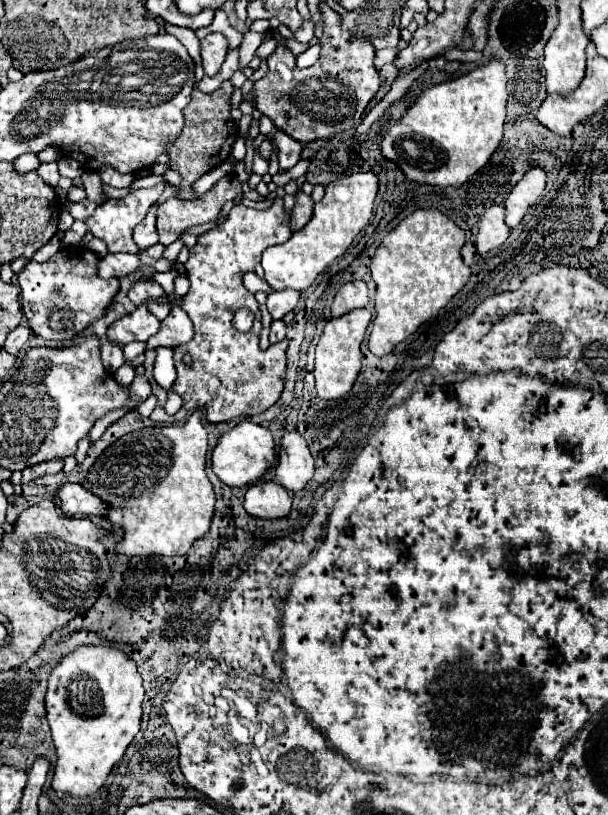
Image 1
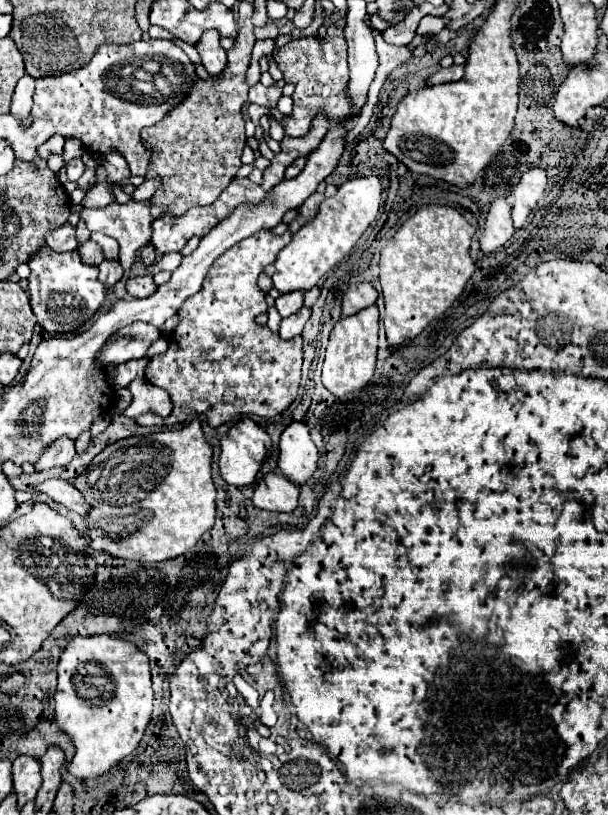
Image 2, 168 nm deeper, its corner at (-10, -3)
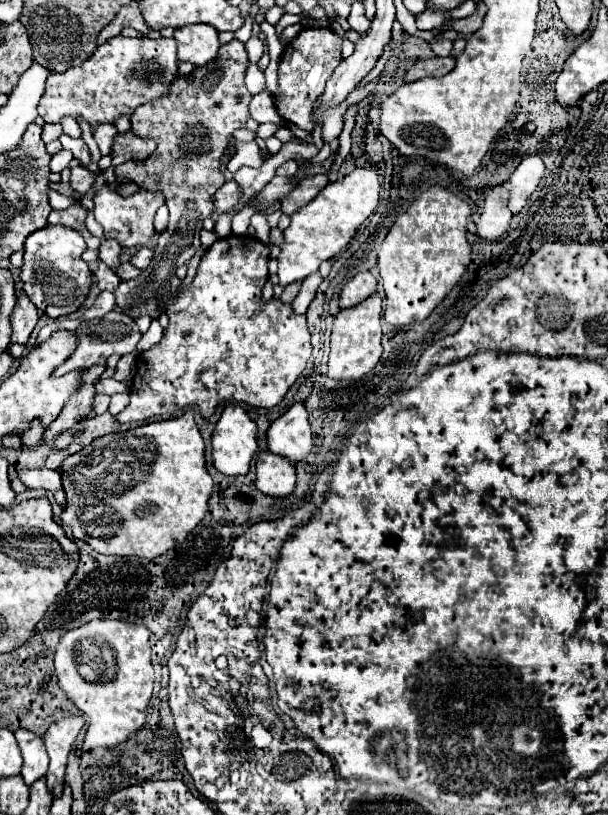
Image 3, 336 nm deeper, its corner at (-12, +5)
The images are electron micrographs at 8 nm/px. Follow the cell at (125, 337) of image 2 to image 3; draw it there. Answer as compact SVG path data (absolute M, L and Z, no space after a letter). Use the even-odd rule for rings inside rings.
M110 311L108 315L100 317L100 319L92 319L92 321L86 321L82 323L78 329L76 329L76 335L78 335L78 347L76 351L70 355L70 359L60 365L56 369L56 375L62 375L62 373L68 373L68 371L74 371L74 369L80 369L80 367L92 367L92 365L106 365L106 359L110 355L128 355L136 349L136 343L142 339L142 333L136 325L136 321L120 311Z

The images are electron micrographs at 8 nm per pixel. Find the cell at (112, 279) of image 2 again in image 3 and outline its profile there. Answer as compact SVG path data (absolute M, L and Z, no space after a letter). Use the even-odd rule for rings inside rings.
M98 261L98 269L96 269L96 283L102 291L114 291L120 283L120 277L104 263L104 261Z

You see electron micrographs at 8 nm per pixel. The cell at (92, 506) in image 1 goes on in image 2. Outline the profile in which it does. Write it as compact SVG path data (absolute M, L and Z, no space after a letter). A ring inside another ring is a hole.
M48 479L48 481L42 481L36 485L36 491L40 493L46 493L52 501L64 505L66 509L70 511L76 511L80 515L88 513L88 503L84 501L84 497L80 497L80 491L68 483L68 481L62 481L62 479Z

